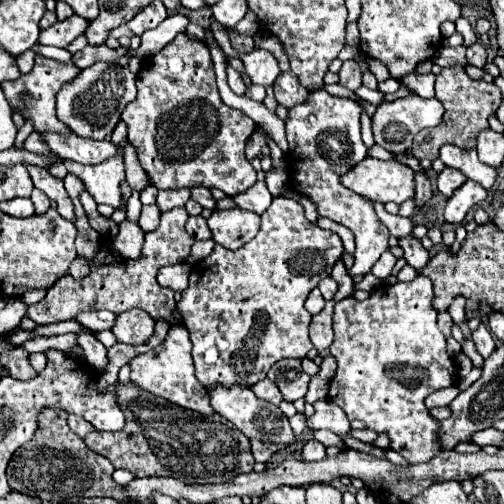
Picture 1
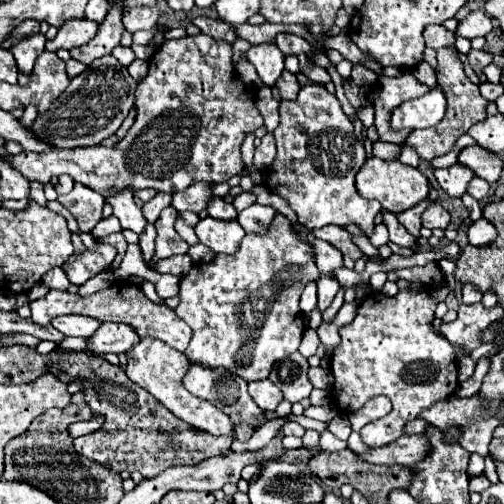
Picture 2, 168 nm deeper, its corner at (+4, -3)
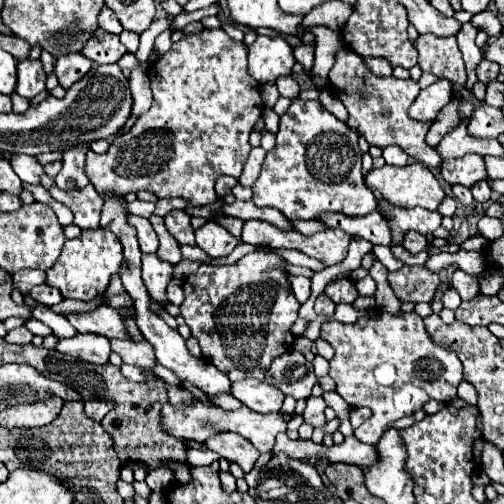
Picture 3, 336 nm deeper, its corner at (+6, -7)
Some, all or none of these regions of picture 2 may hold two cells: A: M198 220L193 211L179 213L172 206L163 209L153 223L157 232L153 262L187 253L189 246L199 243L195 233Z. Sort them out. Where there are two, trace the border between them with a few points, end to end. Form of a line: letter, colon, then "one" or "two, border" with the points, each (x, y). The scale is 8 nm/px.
A: two, border (178, 212), (174, 221), (175, 231), (189, 245)

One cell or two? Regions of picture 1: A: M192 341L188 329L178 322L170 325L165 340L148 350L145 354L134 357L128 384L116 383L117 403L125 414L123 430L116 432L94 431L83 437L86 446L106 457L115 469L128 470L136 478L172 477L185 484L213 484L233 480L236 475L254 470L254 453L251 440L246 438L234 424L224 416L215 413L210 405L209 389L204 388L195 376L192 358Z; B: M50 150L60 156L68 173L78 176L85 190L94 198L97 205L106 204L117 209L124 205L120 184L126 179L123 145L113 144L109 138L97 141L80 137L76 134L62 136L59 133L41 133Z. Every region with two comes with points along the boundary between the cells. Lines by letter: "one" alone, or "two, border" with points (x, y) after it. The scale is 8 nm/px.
A: two, border (131, 382), (154, 395), (197, 411), (200, 414), (214, 413)
B: two, border (119, 145), (114, 156), (110, 156), (95, 164), (84, 164), (69, 158), (62, 160)

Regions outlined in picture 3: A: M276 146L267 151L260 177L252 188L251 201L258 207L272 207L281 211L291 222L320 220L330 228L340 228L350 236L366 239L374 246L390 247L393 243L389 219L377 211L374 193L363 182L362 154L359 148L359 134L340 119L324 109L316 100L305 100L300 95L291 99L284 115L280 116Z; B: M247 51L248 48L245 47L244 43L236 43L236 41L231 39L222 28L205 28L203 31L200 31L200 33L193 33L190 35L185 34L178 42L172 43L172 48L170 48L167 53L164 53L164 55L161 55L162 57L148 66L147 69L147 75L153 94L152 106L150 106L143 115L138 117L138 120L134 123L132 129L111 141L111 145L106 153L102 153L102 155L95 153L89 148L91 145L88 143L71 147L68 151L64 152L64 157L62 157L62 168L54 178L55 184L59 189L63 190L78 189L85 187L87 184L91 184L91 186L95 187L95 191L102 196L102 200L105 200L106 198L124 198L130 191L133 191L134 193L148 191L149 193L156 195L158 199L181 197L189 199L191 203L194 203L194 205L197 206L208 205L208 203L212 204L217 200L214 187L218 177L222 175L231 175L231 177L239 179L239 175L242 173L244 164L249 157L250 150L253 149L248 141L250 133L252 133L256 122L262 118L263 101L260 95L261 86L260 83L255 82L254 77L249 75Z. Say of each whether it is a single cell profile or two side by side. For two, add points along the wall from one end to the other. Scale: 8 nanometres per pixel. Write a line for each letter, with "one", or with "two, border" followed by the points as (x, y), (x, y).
A: two, border (376, 211), (373, 210), (367, 214), (353, 217), (342, 213), (324, 213), (319, 219)
B: two, border (88, 147), (85, 151), (82, 166), (89, 183)

